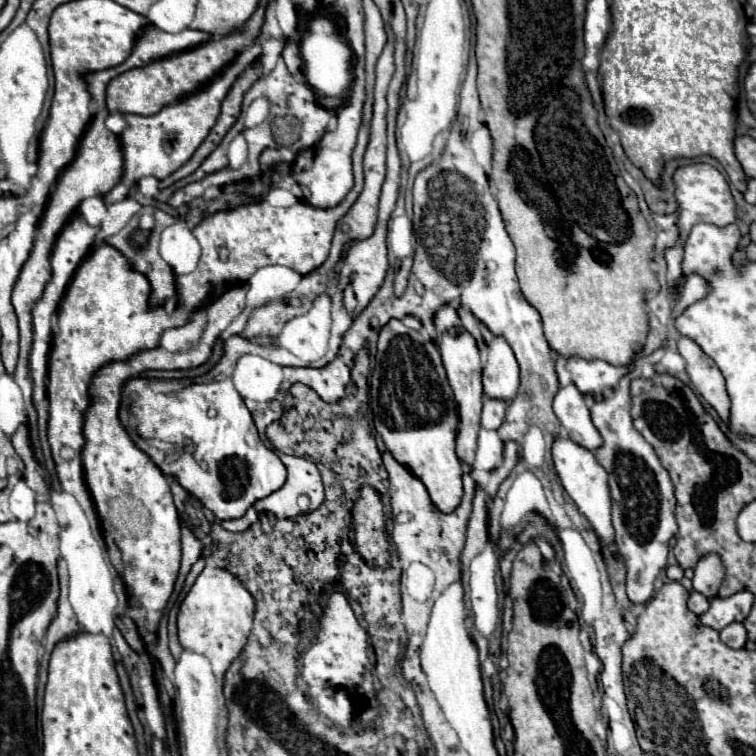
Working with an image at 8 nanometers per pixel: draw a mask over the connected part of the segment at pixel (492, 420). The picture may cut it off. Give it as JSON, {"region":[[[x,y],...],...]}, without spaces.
{"region":[[[485,398],[485,402],[483,402],[483,416],[481,416],[481,428],[497,430],[503,424],[505,408],[507,408],[505,402],[495,402],[491,398]]]}

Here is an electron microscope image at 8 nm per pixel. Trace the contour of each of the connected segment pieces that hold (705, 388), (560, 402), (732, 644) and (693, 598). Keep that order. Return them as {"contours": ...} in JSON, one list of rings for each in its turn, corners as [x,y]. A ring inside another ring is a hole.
{"contours":[[[[681,336],[677,340],[677,346],[679,346],[679,354],[687,362],[687,374],[691,378],[691,382],[695,384],[697,392],[717,410],[721,420],[725,424],[729,424],[731,402],[729,402],[727,390],[725,390],[723,374],[719,372],[715,362],[711,362],[711,358],[707,358],[707,354],[703,354],[703,350],[699,350],[699,346],[695,346],[695,342],[691,342],[691,338]]],[[[569,384],[557,392],[553,410],[555,410],[555,416],[559,418],[561,426],[567,430],[569,438],[575,444],[579,444],[591,452],[603,444],[601,434],[597,432],[597,428],[591,422],[589,408],[585,406],[583,394],[579,390],[575,390],[573,384]]],[[[733,622],[729,626],[725,626],[721,632],[721,640],[729,646],[729,648],[743,648],[747,642],[747,630],[741,622]]],[[[691,592],[691,596],[689,596],[689,610],[691,610],[693,614],[701,616],[703,612],[707,612],[707,606],[709,606],[709,600],[707,600],[703,594]]]]}

